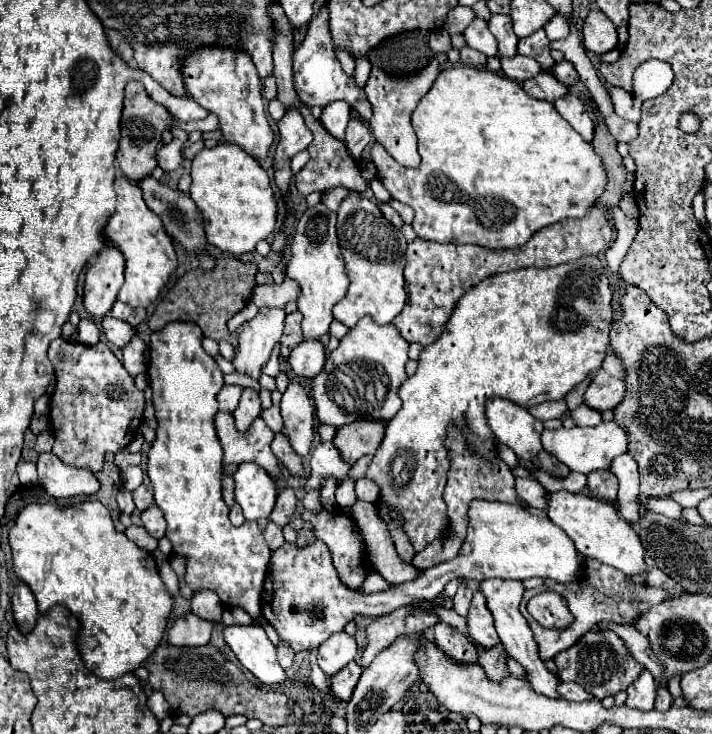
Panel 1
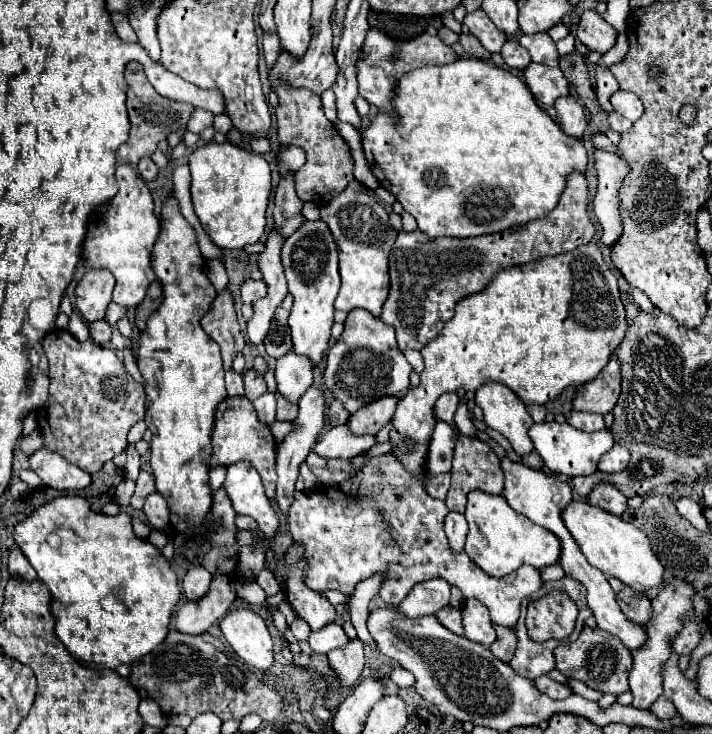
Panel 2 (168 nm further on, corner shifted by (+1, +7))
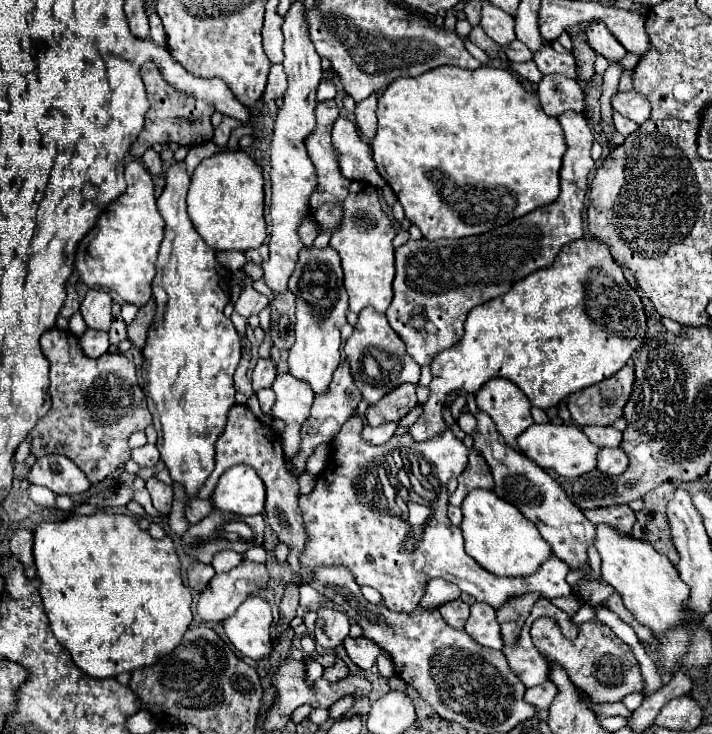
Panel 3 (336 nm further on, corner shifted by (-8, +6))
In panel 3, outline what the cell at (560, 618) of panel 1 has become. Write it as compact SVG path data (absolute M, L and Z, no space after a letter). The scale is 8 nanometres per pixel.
M542 617L536 620L536 624L532 624L530 633L534 646L540 652L548 654L558 664L562 664L562 668L568 672L574 686L580 692L584 692L590 698L590 702L594 704L620 702L630 692L642 692L644 678L640 674L640 666L632 648L624 644L610 630L610 626L598 620L590 620L578 626L578 636L574 640L566 640L560 631L560 626L554 620Z

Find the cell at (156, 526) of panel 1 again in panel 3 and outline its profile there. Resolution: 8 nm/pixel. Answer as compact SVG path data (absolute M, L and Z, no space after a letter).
M156 476L146 480L146 490L150 492L152 504L156 506L156 510L170 514L172 508L172 486L166 486L164 482L160 482Z

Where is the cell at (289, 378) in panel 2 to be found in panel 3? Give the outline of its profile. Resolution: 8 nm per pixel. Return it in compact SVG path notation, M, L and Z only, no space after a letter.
M288 372L276 376L272 390L276 392L276 402L270 412L274 418L280 418L286 424L286 430L282 434L282 448L284 456L288 460L294 460L300 454L300 428L308 418L314 396L308 384L292 380Z

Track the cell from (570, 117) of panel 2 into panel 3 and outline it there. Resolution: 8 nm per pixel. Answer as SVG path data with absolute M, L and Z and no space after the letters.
M566 112L564 116L558 116L558 122L564 130L564 140L566 140L568 150L564 152L562 168L560 168L560 196L554 202L550 202L548 206L536 208L534 212L528 212L526 216L510 224L504 224L480 236L468 236L460 240L416 240L416 242L410 240L408 244L396 248L394 300L390 308L386 310L386 316L392 330L404 340L408 354L420 366L430 366L438 352L452 348L462 338L464 320L474 306L506 294L514 282L526 278L528 274L540 268L548 268L564 244L574 242L584 236L582 206L584 206L584 196L588 190L588 174L590 174L590 168L594 166L594 160L590 158L590 146L592 146L594 134L588 128L588 122L582 114Z

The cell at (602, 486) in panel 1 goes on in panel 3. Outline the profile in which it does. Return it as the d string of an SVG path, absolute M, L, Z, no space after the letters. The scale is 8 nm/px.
M608 506L608 508L596 508L584 512L584 516L596 526L596 524L608 524L612 528L618 528L622 534L630 534L634 526L634 512L630 506Z

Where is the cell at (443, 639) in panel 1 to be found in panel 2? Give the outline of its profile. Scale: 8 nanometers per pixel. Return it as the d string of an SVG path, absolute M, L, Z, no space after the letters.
M443 607L437 615L439 623L443 627L447 627L449 631L453 631L455 635L463 635L463 625L461 625L461 611L453 609L453 607Z

